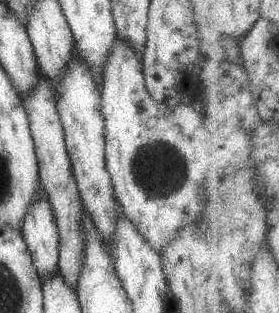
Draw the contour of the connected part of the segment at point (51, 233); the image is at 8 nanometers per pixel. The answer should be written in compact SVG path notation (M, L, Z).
M42 185L36 186L36 194L24 212L20 234L28 248L32 264L40 280L57 272L59 255L59 236L54 224L54 217L48 198L42 190Z

